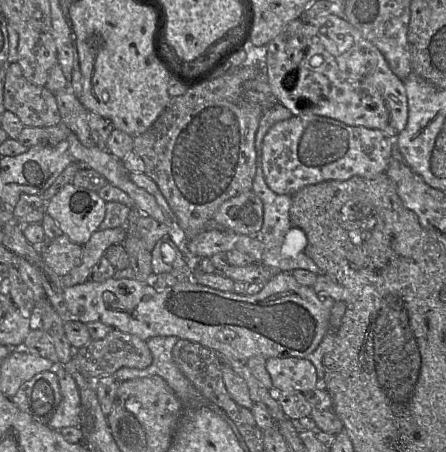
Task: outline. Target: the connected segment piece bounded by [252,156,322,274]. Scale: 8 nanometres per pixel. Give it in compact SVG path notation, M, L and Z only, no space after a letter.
M257 156L256 175L253 180L252 191L263 203L263 224L258 232L258 238L263 242L264 252L260 264L283 272L292 272L296 269L305 269L315 274L322 274L315 262L308 257L304 249L307 245L306 234L297 227L293 227L290 221L290 206L292 195L277 194L273 192L265 182L261 159Z

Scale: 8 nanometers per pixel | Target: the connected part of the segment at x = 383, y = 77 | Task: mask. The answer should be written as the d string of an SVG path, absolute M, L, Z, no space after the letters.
M332 13L317 16L313 19L304 19L304 15L290 22L270 43L267 44L265 74L273 96L277 102L291 111L293 115L320 115L336 119L351 126L364 126L379 129L390 137L396 137L406 126L408 119L408 100L403 80L390 68L382 52L370 41L364 38L361 32L348 22L343 15Z

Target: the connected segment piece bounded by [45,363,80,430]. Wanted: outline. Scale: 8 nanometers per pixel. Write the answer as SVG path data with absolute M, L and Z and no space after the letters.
M55 363L53 372L58 376L61 392L61 401L57 406L55 413L45 424L54 429L60 430L69 426L80 425L80 393L70 370Z

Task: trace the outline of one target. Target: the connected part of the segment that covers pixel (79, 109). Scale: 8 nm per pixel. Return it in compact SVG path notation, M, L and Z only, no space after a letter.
M68 87L55 94L57 107L63 123L72 134L86 147L94 147L89 124L87 122L87 110L81 104L79 98Z

